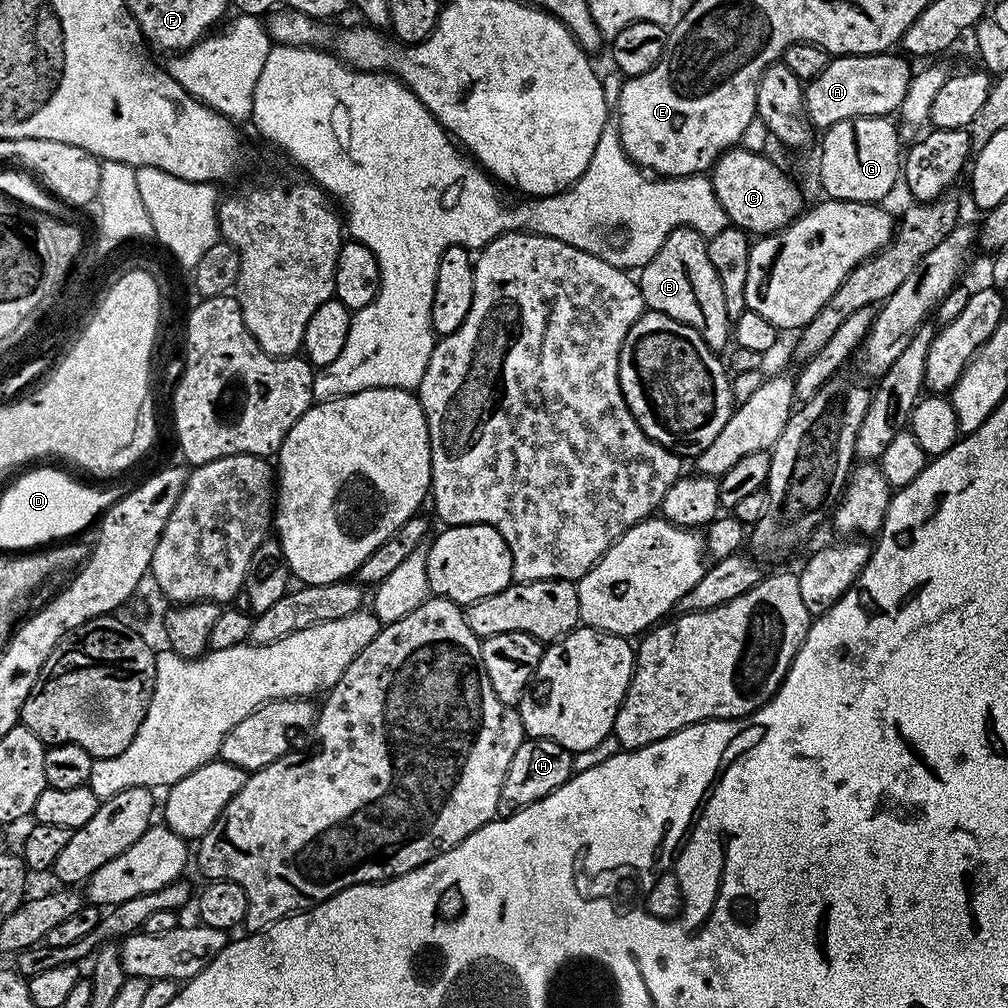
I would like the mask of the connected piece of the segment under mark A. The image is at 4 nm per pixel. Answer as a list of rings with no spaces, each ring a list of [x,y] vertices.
[[[886,51],[875,56],[836,56],[829,59],[826,70],[807,81],[804,90],[804,109],[813,125],[823,130],[834,122],[855,116],[891,117],[899,109],[902,98],[906,98],[906,90],[914,75],[903,55],[892,55],[891,51]]]

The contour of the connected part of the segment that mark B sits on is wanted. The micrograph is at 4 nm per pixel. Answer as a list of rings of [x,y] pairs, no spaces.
[[[690,227],[674,230],[674,234],[662,242],[662,250],[650,258],[646,267],[639,269],[638,283],[644,303],[651,311],[683,320],[690,327],[700,322],[696,320],[716,320],[716,340],[711,341],[713,351],[723,353],[723,348],[730,344],[726,298],[722,298],[722,282],[708,257],[708,241],[703,234]]]

